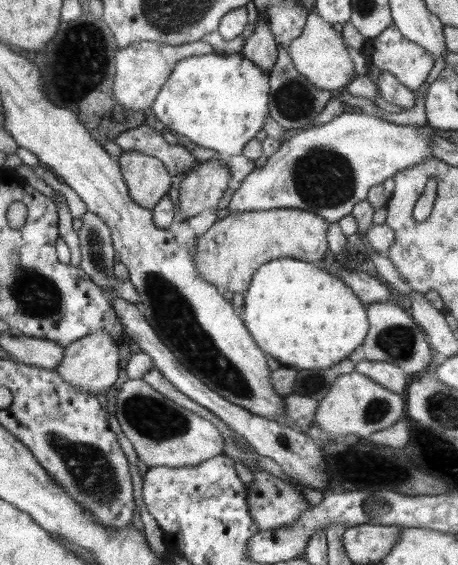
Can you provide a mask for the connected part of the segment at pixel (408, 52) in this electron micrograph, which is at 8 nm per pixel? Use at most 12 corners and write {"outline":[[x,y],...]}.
{"outline":[[392,23],[365,42],[366,63],[412,93],[435,58]]}

